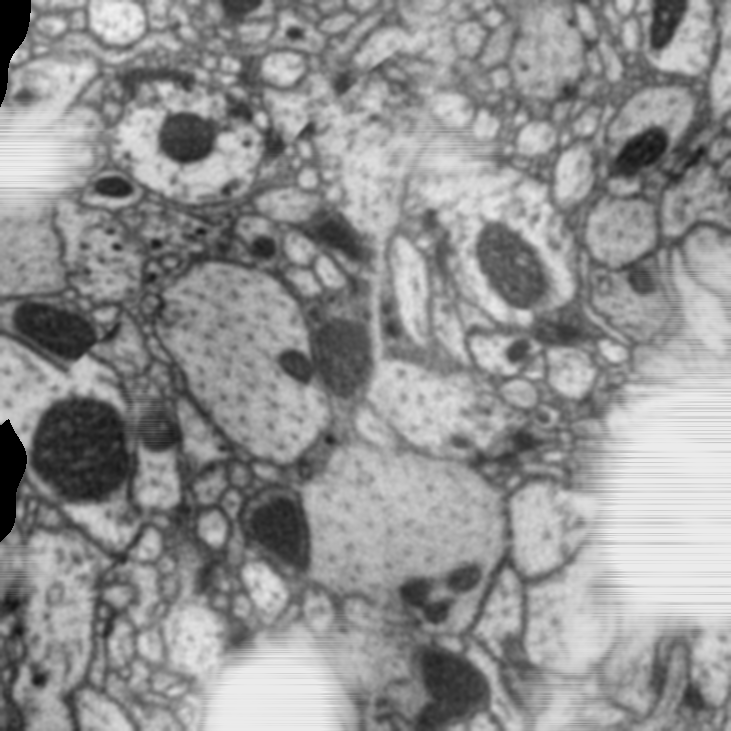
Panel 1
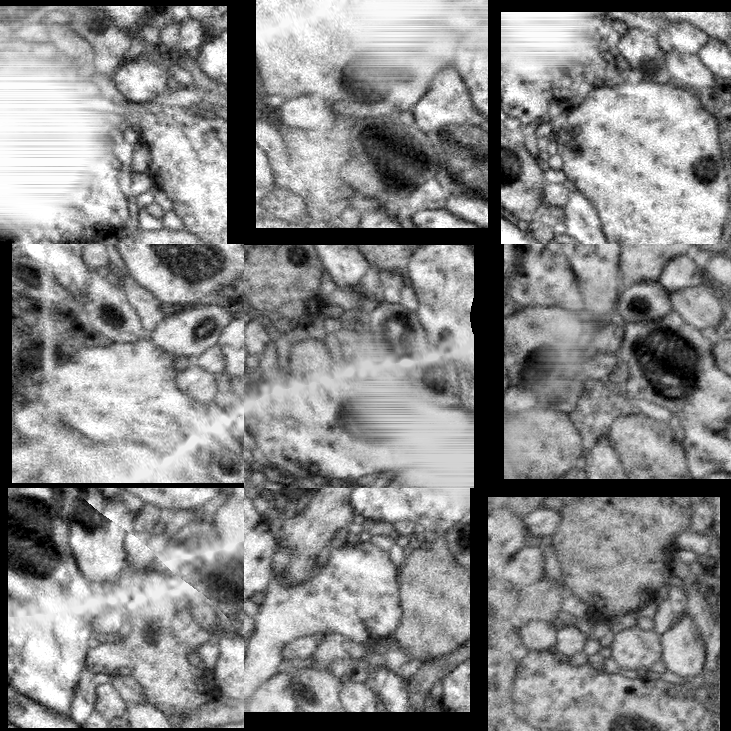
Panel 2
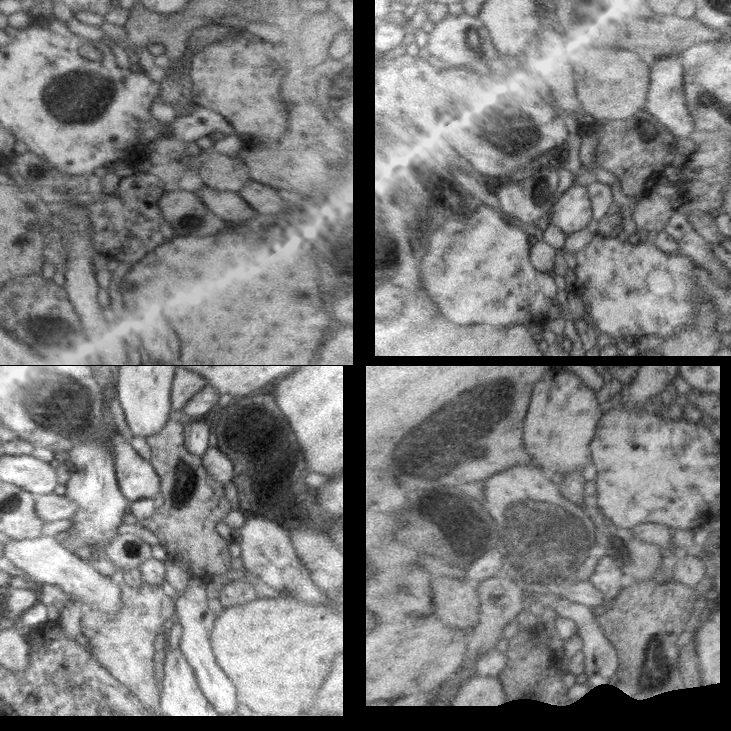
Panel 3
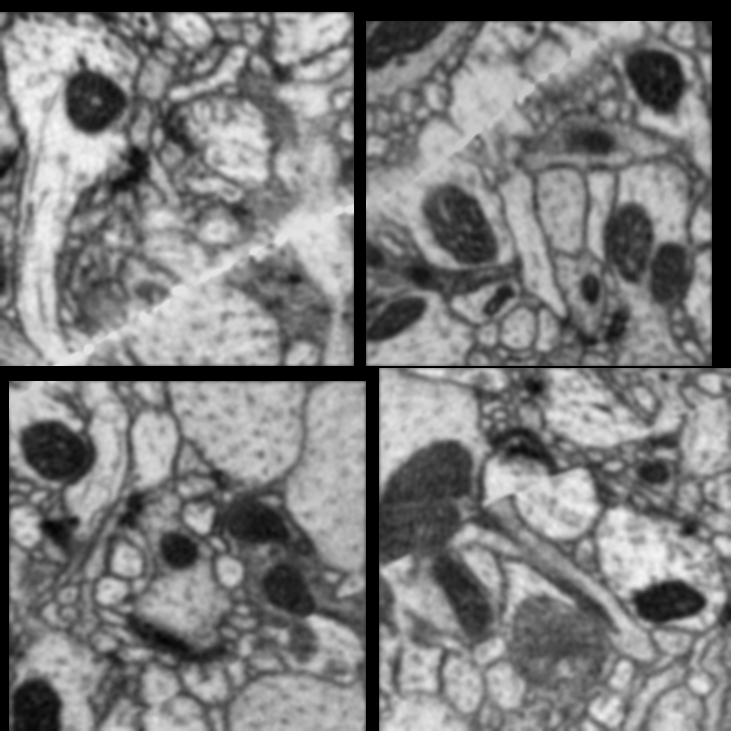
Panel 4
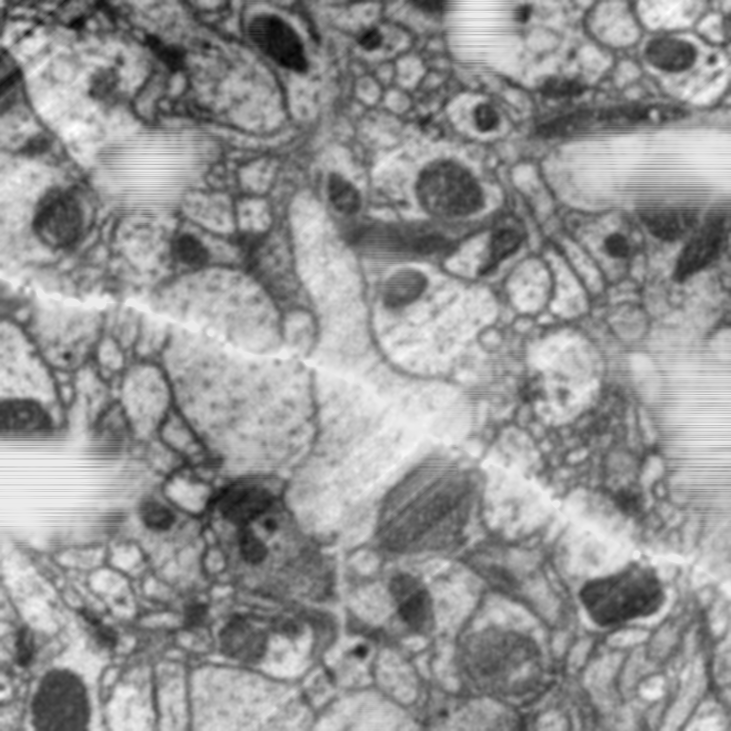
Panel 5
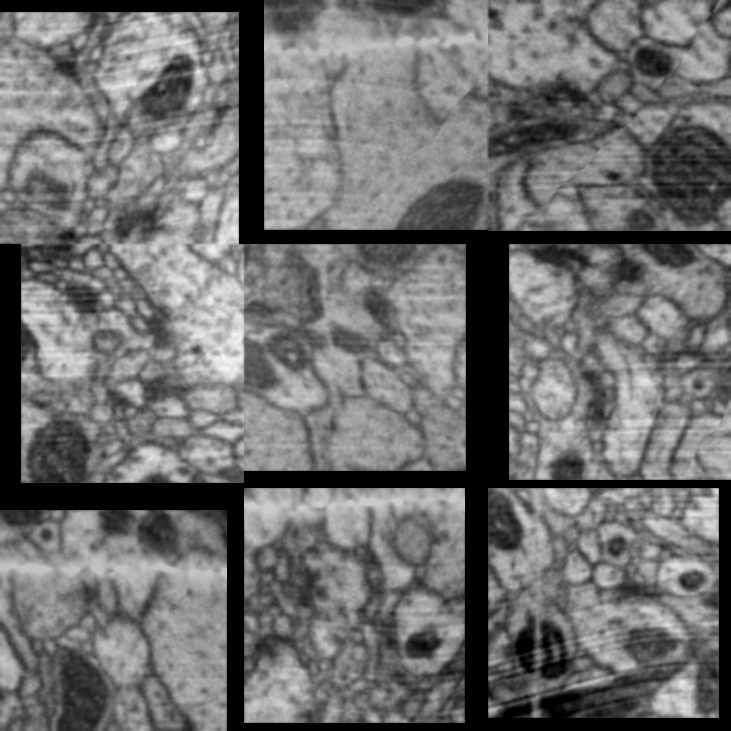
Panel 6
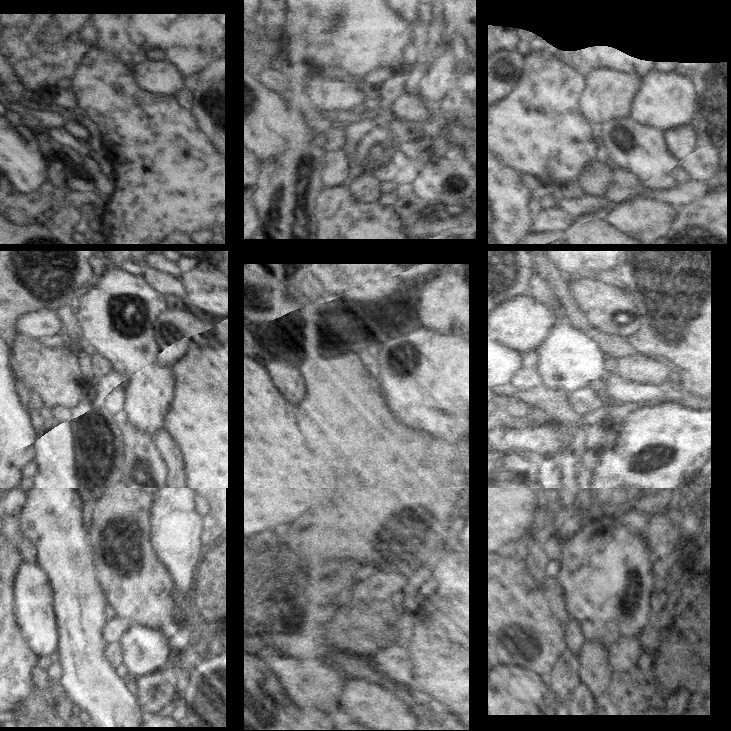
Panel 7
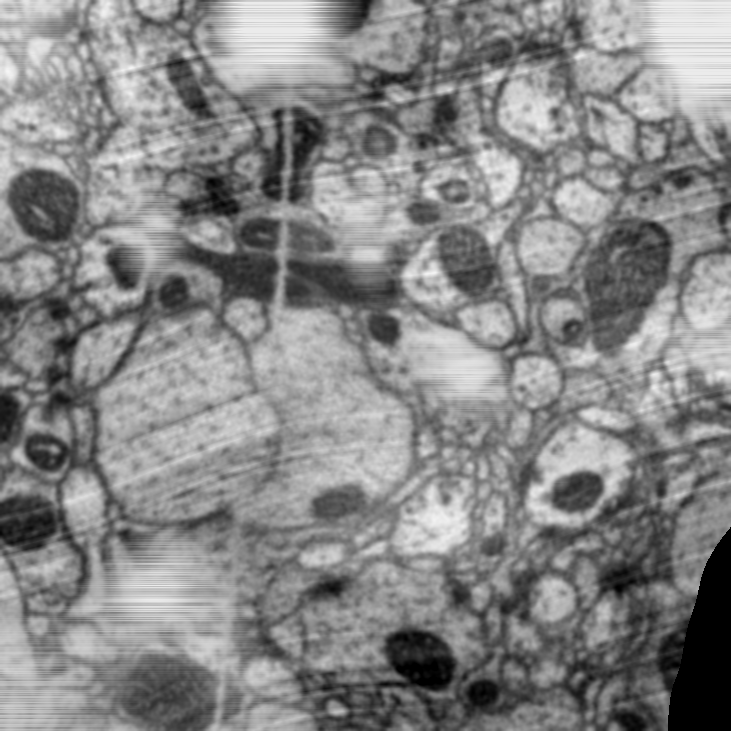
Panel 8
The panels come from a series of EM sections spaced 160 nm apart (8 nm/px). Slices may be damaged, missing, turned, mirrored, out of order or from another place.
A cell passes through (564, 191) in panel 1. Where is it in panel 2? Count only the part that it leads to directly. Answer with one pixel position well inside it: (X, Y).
(685, 655)

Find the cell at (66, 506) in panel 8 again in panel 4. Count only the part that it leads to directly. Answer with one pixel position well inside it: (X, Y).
(199, 517)

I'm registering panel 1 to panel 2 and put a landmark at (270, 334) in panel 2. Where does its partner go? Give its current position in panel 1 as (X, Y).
(625, 347)

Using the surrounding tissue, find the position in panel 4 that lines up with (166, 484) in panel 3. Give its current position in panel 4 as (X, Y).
(152, 561)

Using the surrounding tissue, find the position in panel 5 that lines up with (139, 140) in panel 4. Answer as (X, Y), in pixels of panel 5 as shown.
(166, 122)

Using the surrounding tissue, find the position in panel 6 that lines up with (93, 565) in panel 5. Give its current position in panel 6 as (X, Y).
(598, 312)

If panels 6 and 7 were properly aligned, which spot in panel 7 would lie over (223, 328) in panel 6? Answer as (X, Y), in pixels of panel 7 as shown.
(179, 168)

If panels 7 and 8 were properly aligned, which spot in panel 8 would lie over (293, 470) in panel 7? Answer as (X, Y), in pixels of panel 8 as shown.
(223, 431)

